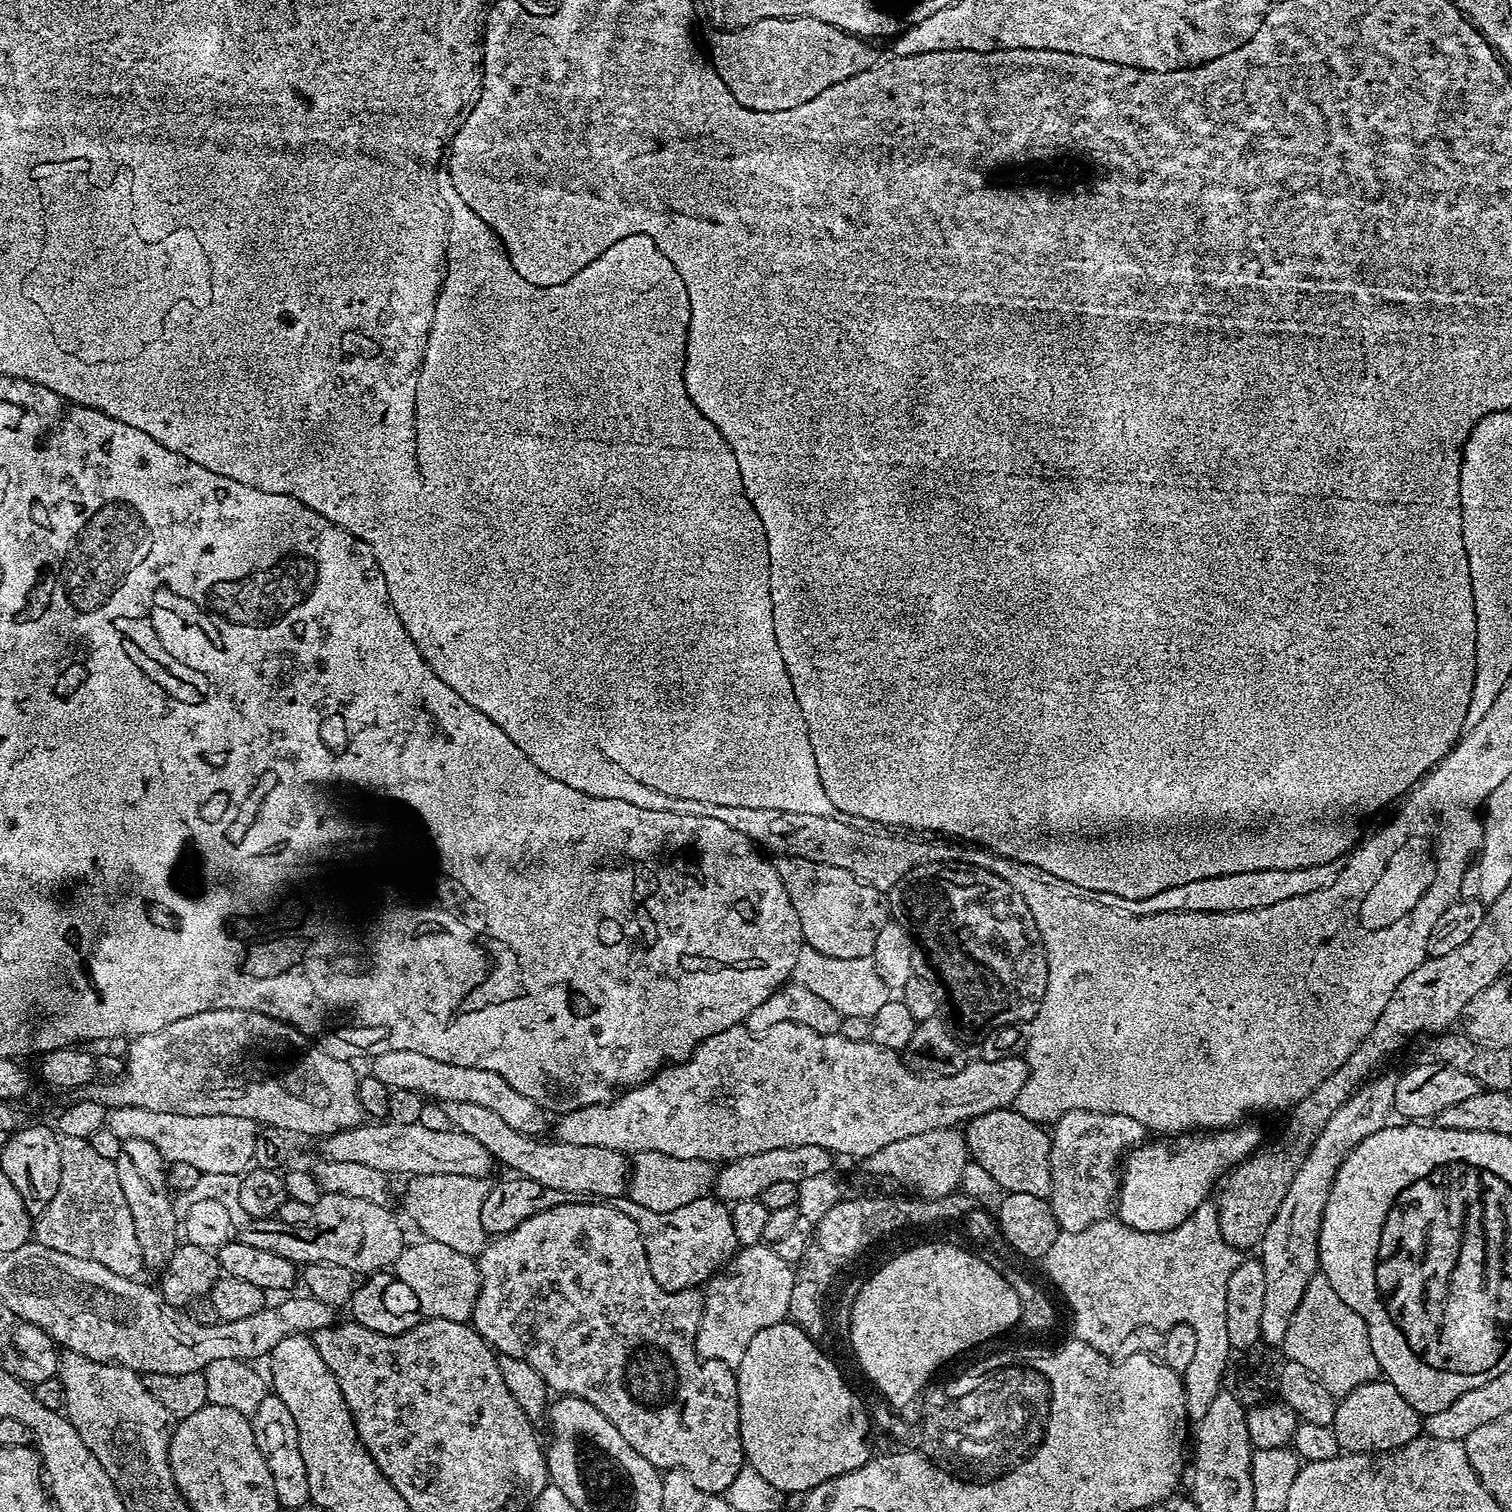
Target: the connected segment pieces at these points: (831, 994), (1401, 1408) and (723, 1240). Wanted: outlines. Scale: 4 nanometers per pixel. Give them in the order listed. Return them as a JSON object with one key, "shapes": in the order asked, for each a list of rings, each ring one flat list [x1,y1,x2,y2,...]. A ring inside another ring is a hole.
{"shapes":[[[804,944,797,951,794,974,804,988,822,997,845,1017,875,1017,880,1011,886,994,885,982,876,971,876,964,871,956,844,959,841,956,824,955,816,948]],[[1387,1379,1372,1380,1357,1383,1351,1392,1343,1393,1342,1399,1336,1404,1336,1417,1332,1419,1331,1428,1336,1432,1337,1442,1341,1449,1348,1452,1388,1452,1391,1448,1401,1448,1406,1442,1410,1442,1422,1432,1421,1413,1414,1410,1410,1402]],[[697,1195,696,1208,686,1208,680,1202,668,1208,672,1216,648,1216,648,1212,644,1212,644,1220,640,1220,638,1230,646,1246,646,1262,650,1262,654,1278,664,1288,675,1290,703,1285,729,1255,728,1247,737,1243,729,1205,708,1196],[684,1212,696,1212,696,1224,684,1224,684,1220,692,1220,692,1216,684,1216]]]}

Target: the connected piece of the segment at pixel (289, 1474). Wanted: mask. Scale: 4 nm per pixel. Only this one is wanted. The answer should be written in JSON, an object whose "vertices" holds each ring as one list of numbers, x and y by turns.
{"vertices":[[265,1394,262,1402,251,1412,252,1443,258,1446,261,1457,268,1464,268,1479,274,1486,276,1503,281,1509,300,1509,309,1503,306,1486,306,1466,302,1463,302,1450,298,1450,298,1428,286,1402,275,1394]]}

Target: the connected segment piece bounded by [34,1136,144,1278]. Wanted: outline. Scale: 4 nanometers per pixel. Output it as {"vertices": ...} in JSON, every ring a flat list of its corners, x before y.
{"vertices":[[64,1136,60,1141,62,1182,54,1198,44,1205,34,1224,34,1240,54,1250,93,1260,123,1276,139,1277,144,1268,142,1246,134,1234,134,1218,118,1182,116,1161,106,1158,83,1136]]}

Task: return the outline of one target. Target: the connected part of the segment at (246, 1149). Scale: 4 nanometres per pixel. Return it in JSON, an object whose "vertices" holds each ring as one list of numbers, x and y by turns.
{"vertices":[[118,1106,107,1109,106,1127,121,1138,142,1138,150,1141,165,1161,186,1161,197,1173,243,1173,253,1163,252,1155,257,1155,258,1152,257,1121,227,1110,209,1112,212,1112,209,1116,200,1116,204,1114,193,1114,188,1110]]}

